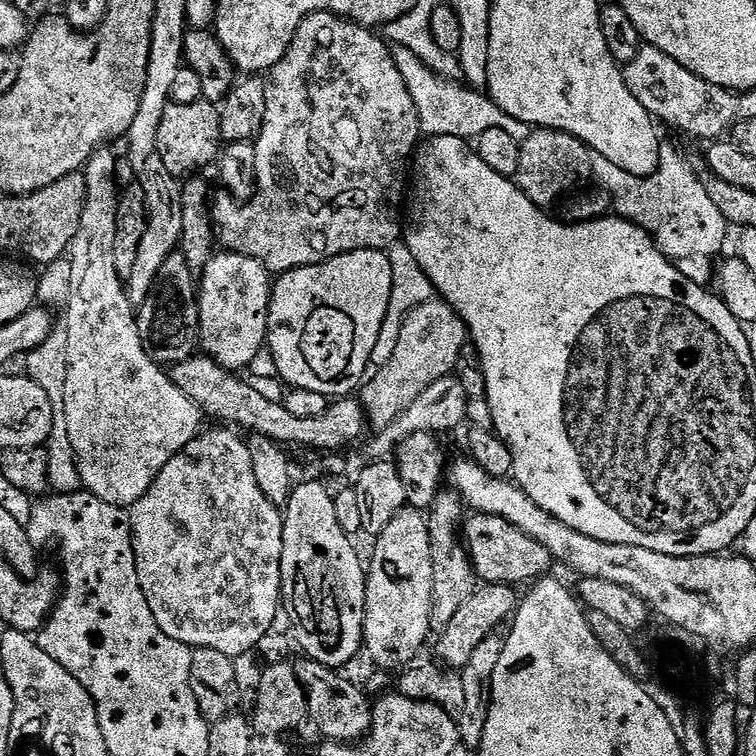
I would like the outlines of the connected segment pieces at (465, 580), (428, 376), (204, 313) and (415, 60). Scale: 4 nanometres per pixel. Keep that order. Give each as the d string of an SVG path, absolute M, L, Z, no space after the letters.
M446 490L432 503L428 516L428 533L432 547L431 624L436 630L442 630L448 625L450 618L454 618L458 606L466 602L466 598L472 595L478 584L472 570L471 559L462 547L462 540L458 535L462 528L460 508L462 509L462 501L459 495L455 491Z
M433 298L414 309L404 319L394 358L390 358L386 366L375 369L359 393L367 423L371 427L373 424L376 430L390 426L427 387L439 379L451 377L464 352L464 343L467 345L469 340L468 328L462 318L443 300Z
M227 250L213 255L208 261L208 267L203 269L198 276L198 299L196 301L196 309L200 312L198 344L203 355L209 356L210 359L229 370L240 370L236 368L244 368L247 364L255 362L256 355L260 351L263 353L266 348L268 311L273 283L274 280L268 267L254 258Z
M397 47L394 59L415 103L416 112L419 114L420 131L423 135L427 137L462 137L474 140L484 134L486 130L500 129L506 131L520 143L529 137L532 131L531 125L518 122L516 118L510 118L485 93L463 83L460 85L438 76L433 67L427 66L426 62L406 48Z

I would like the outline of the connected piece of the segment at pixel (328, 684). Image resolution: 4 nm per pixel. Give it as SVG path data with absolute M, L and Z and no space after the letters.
M300 658L300 661L295 661L294 667L296 676L300 679L300 685L304 688L308 699L308 720L324 735L323 739L328 742L359 742L363 740L372 726L372 704L365 689L361 685L360 689L358 685L351 684L346 677L340 676L344 674L320 664L317 660Z

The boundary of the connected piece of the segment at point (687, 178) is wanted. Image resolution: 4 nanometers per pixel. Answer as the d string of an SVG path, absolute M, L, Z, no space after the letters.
M661 147L660 164L652 176L635 176L598 155L592 157L592 174L604 183L603 191L610 197L615 211L647 234L652 244L673 261L716 256L723 250L730 225L718 206L714 206L705 181L692 173L691 166L674 149Z

